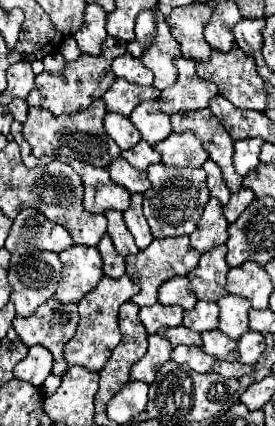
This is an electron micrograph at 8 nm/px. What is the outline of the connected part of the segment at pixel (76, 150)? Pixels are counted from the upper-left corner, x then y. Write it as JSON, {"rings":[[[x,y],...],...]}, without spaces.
{"rings":[[[102,99],[94,101],[86,111],[72,113],[72,115],[52,115],[48,109],[30,107],[22,135],[30,143],[34,157],[42,157],[42,155],[60,157],[62,155],[62,157],[86,161],[94,167],[108,167],[110,161],[114,161],[114,157],[120,157],[122,149],[104,131],[104,115],[106,115],[106,105]]]}

